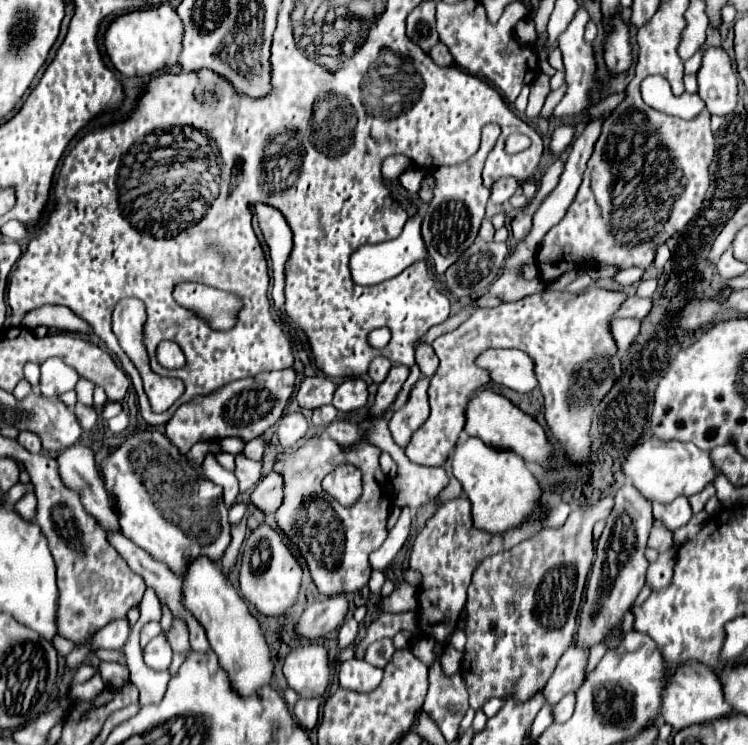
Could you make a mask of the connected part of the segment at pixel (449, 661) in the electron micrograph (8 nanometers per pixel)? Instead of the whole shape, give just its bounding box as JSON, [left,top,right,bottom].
[442,647,462,673]

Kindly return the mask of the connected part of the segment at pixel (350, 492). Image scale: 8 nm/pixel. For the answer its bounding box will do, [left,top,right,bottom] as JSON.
[322,465,362,507]

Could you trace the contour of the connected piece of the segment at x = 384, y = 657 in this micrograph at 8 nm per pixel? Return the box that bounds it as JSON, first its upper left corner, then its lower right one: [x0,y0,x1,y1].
[364,639,394,667]

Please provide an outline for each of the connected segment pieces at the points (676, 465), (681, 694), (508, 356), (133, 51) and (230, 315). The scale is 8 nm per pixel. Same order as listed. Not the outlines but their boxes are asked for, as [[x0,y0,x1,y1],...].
[[620,437,716,503],[662,663,732,729],[476,349,538,393],[104,3,182,77],[173,283,242,329]]

